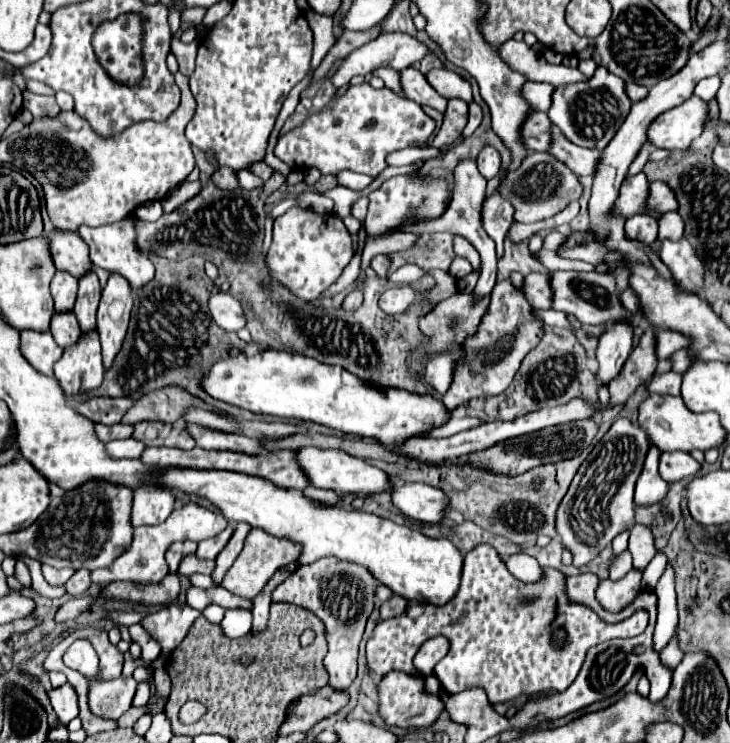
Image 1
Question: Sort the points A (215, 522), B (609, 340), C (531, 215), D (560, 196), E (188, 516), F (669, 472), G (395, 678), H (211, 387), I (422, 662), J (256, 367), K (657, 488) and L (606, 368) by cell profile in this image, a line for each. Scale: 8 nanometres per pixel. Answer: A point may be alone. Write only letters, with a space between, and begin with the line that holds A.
A E
B L
C D
F
G
H J
I
K

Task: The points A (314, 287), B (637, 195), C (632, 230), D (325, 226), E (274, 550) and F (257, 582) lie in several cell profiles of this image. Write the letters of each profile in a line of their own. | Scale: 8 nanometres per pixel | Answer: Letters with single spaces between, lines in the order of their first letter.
A D
B
C
E F

